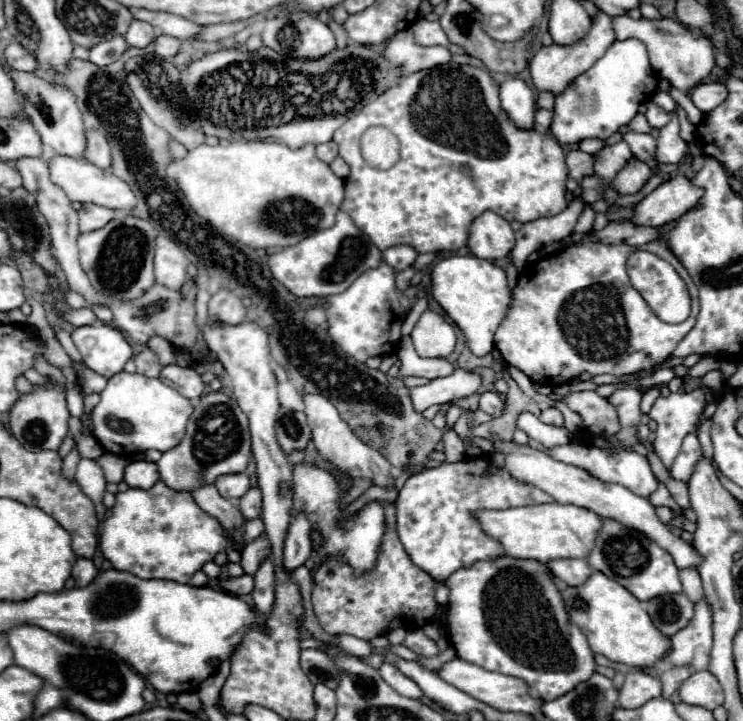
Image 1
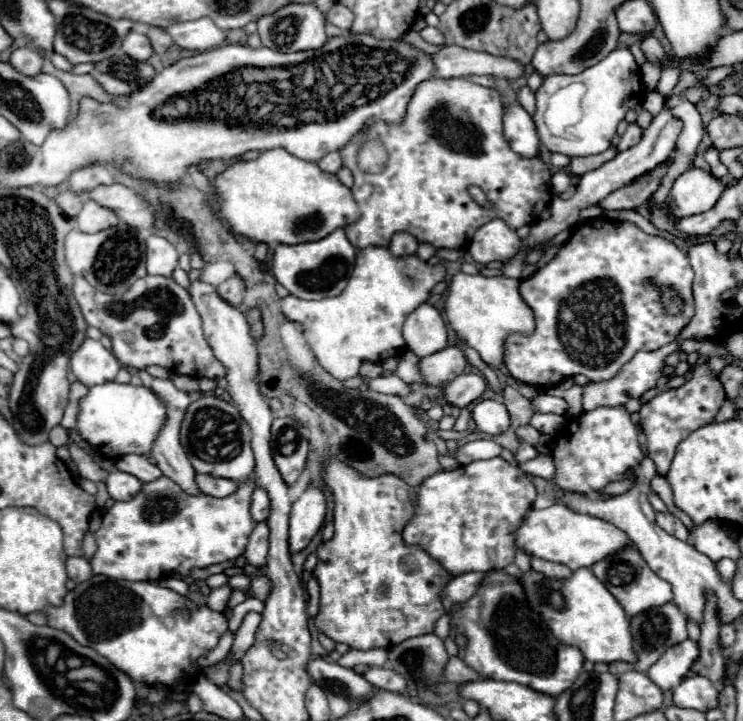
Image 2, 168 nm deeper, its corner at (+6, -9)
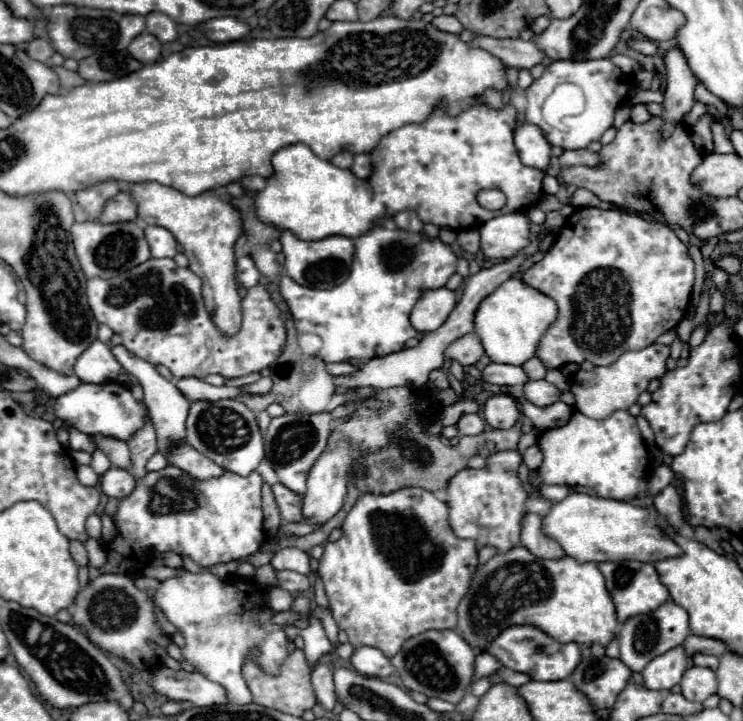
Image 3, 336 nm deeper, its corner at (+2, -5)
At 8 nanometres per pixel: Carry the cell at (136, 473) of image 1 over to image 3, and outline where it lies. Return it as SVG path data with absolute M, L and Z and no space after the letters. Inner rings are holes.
M112 466L106 474L102 474L100 486L102 486L102 492L108 494L110 498L122 500L128 494L132 494L132 490L136 488L136 478L128 470Z

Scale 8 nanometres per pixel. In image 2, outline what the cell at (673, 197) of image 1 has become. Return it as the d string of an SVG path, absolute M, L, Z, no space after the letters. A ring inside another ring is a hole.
M702 168L686 170L672 186L668 206L676 218L708 212L724 192L724 184L712 172Z

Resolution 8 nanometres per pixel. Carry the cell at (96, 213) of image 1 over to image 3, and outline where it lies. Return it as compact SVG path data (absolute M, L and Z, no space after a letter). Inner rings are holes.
M118 192L116 196L112 196L104 204L104 210L100 212L100 218L98 218L98 222L104 222L104 224L128 222L128 220L136 220L136 206L126 192Z

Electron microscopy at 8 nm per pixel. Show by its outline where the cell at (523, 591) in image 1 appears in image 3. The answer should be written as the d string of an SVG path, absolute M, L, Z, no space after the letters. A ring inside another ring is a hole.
M524 624L524 626L508 626L504 628L494 642L488 646L490 654L494 654L506 668L532 676L532 680L566 680L576 666L580 664L580 648L578 644L560 644L552 636L544 634L540 628Z

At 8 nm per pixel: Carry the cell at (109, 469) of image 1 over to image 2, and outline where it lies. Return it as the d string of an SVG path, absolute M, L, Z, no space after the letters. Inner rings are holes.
M70 446L70 454L72 454L72 460L76 462L76 466L78 466L78 474L80 476L84 476L84 478L88 478L88 480L92 480L92 482L100 482L100 480L104 480L106 478L106 470L102 470L92 458L90 458L90 454L86 454L84 450L80 450L78 446Z

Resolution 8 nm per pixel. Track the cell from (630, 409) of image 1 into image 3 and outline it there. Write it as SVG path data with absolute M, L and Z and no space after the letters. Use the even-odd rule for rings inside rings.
M576 410L568 424L546 430L538 440L538 446L544 454L544 460L538 468L544 484L584 486L602 498L616 500L646 496L646 476L650 468L648 450L636 418L628 410L616 410L604 420L588 418Z

